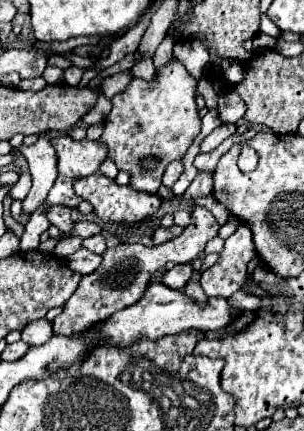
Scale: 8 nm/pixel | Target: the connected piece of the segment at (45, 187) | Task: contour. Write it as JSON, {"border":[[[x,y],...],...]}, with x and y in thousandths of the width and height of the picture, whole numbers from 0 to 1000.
{"border":[[[148,311],[128,316],[128,325],[109,339],[63,339],[63,348],[89,367],[95,394],[109,408],[109,432],[89,459],[76,464],[76,497],[95,501],[109,497],[109,487],[122,487],[148,469],[188,413],[188,362]]]}

